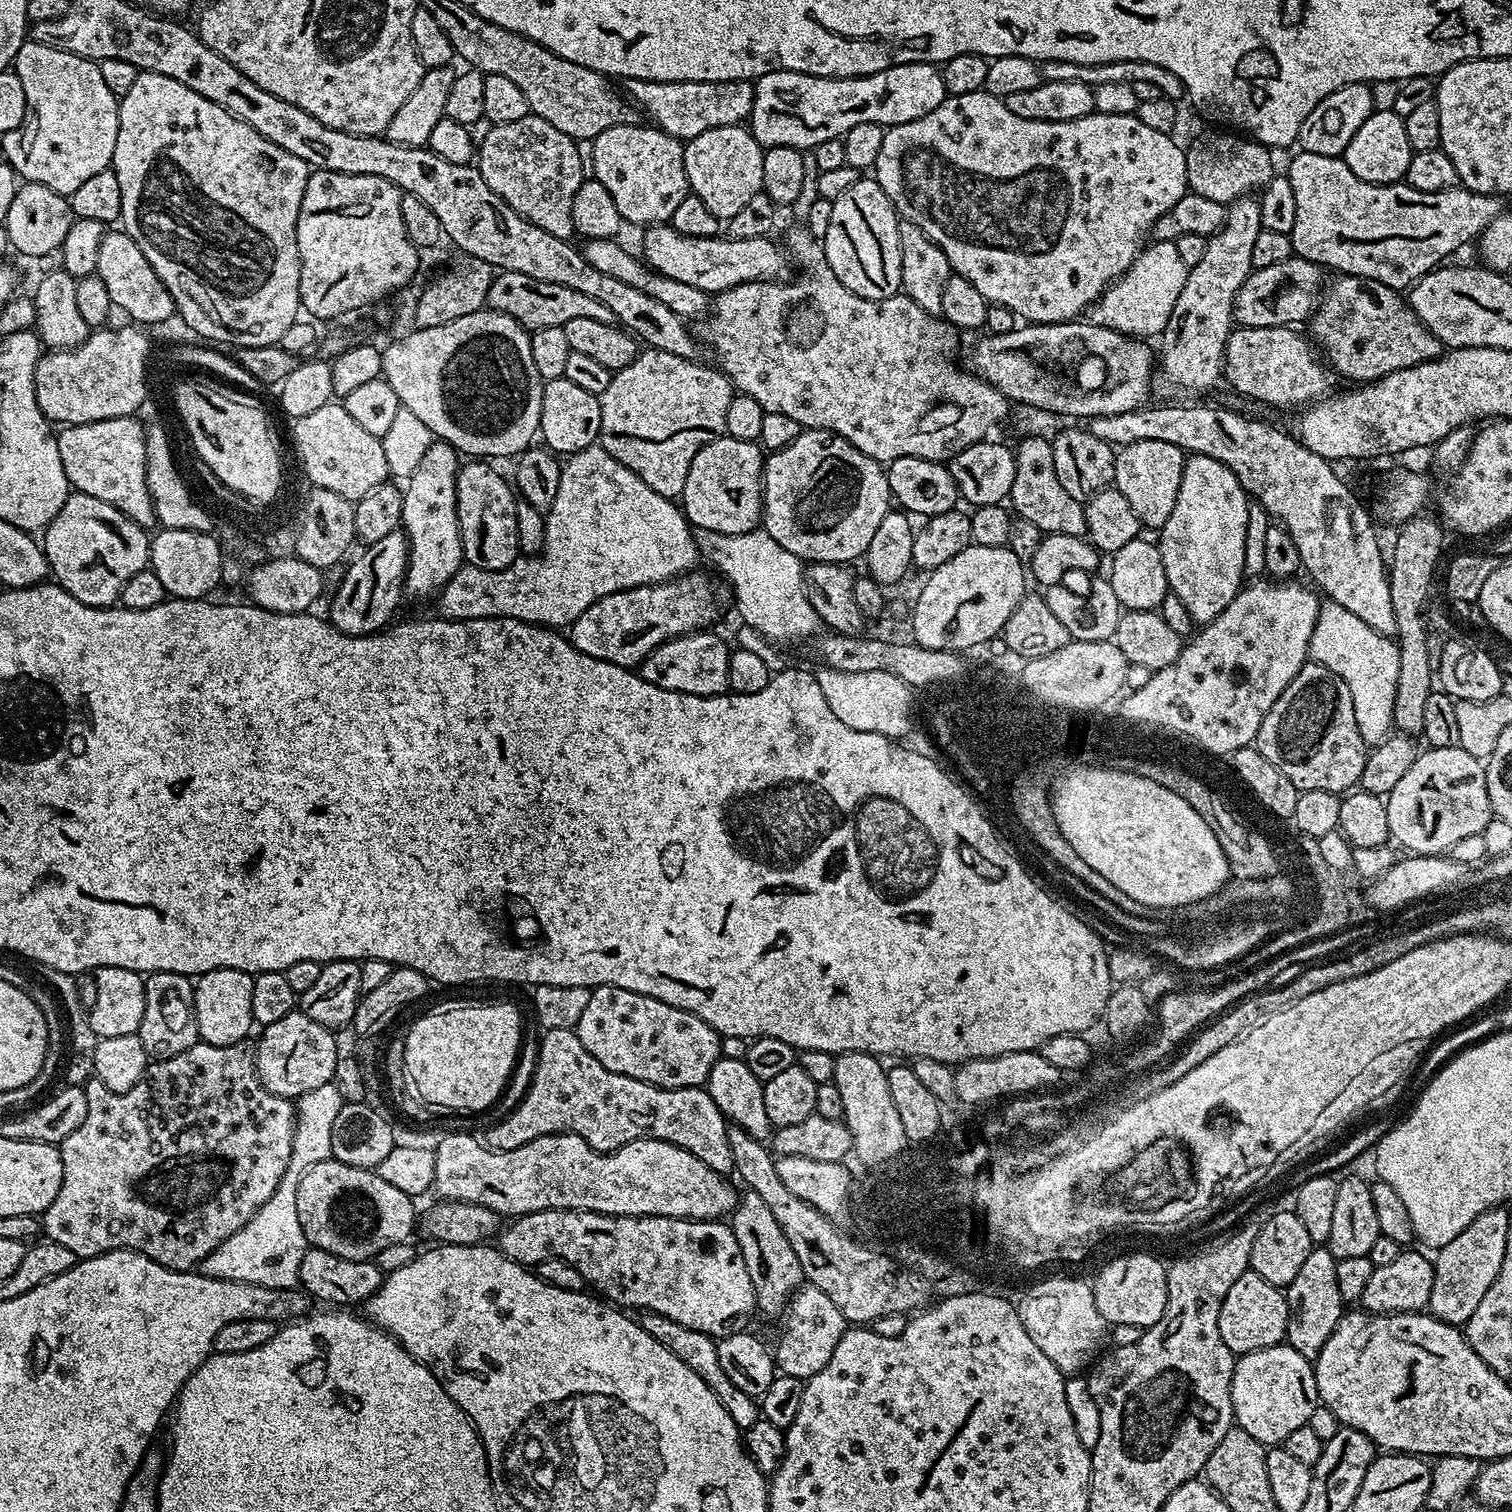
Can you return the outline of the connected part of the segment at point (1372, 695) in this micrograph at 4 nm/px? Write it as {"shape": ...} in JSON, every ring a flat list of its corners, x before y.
{"shape":[[1324,602,1320,605,1318,622,1310,638,1308,655,1313,661,1338,674,1350,686,1350,698,1354,702,1354,720,1365,745,1382,743,1393,731,1395,695,1398,687,1399,650,1392,636,1384,636,1371,628,1340,604]]}

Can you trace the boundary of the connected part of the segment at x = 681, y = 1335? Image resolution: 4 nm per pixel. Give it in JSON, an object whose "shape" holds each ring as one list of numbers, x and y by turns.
{"shape":[[644,1312,639,1317,638,1323,655,1340,662,1342,662,1346,666,1346,678,1358,682,1358,682,1362,686,1362,686,1366,690,1366,690,1370,694,1370,694,1374,698,1374,702,1378,702,1382,706,1382,706,1386,710,1386,710,1390,716,1395,718,1402,722,1402,722,1406,726,1406,730,1418,734,1418,734,1422,741,1430,750,1427,755,1420,761,1419,762,1413,757,1401,753,1397,747,1396,742,1390,738,1390,738,1386,734,1386,734,1382,730,1382,730,1378,726,1378,726,1370,722,1370,722,1366,718,1363,717,1341,713,1337,702,1334,698,1330,690,1330,670,1318,659,1316,657,1312]]}

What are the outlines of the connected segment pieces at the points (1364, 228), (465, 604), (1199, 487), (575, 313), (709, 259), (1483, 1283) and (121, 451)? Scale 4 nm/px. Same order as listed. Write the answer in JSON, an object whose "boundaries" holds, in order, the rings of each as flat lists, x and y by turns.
{"boundaries":[[[1303,150,1297,151,1297,156,1288,164,1286,175,1290,186,1294,186,1294,226,1291,230,1292,250,1295,255,1301,256,1303,260,1309,260,1315,264,1323,266,1325,269,1337,268,1335,271,1349,276,1364,276,1368,280,1378,280,1383,284,1397,290,1407,289,1416,283,1420,277,1425,276,1427,272,1432,271,1441,262,1447,258,1451,252,1456,252,1463,246,1467,240,1475,241,1481,232,1497,215,1502,212,1501,201,1495,196,1483,196,1477,192,1470,192,1463,186,1449,188,1446,192,1423,192,1413,188,1407,182,1398,184,1371,184,1365,180,1360,180,1350,170,1350,166,1343,158,1339,156,1327,156,1326,154,1310,154]],[[599,443,571,453,563,461,558,494,544,521,544,551,515,560,501,572,485,572,462,566,438,594,439,615,445,620,477,620,491,616,509,616,553,630,564,630,594,602,606,594,630,590,647,584,662,584,687,573,698,561,693,525,688,523,681,505,658,494,634,470,622,466]],[[1192,454,1185,459,1182,486,1170,518,1159,529,1158,547,1169,589,1182,598,1197,625,1218,618,1242,587,1249,505,1250,496,1218,458]],[[501,271,493,275,492,285,488,291,487,307,493,312,504,312,515,318,519,324,529,330,558,326,563,328,570,318,594,318,596,322,613,323,614,317,602,302,590,298,586,294,578,294,578,290,570,290,570,286,558,286,554,282,542,282,538,278,530,278,530,274]],[[667,223,653,224,645,227,644,252,645,261,666,278,686,282,686,286,698,286,698,290,709,294,719,294,739,284,755,280,779,281,780,276,790,265,790,256,783,247,775,244,775,239,729,238,727,235,710,238,690,238,678,234]],[[1497,1206,1481,1210,1478,1218,1474,1218,1462,1234,1446,1242,1435,1253,1427,1311,1436,1319,1457,1326,1467,1324,1470,1314,1478,1308,1478,1302,1482,1302,1482,1294,1486,1294,1494,1278,1498,1278,1506,1254,1506,1234,1510,1231,1506,1209]],[[130,415,70,424,59,429,56,441,58,454,62,454,66,478,75,491,102,498,102,502,110,502,110,506,122,510,122,514,141,524,145,530,152,530,157,527,158,521,148,489,146,428,136,420,135,415]]]}

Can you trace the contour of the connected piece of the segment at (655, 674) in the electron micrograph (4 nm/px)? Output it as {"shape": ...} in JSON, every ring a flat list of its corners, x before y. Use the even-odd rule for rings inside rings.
{"shape":[[712,630,689,632,687,636,675,636,659,644,642,663,638,665,638,675,646,682,657,684,660,688,685,692,695,696,719,696,729,691,728,671,730,670,730,647,720,636,715,636]]}

